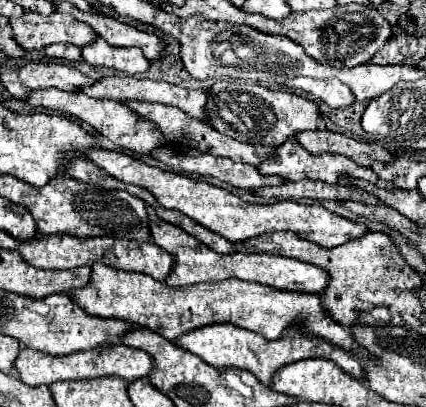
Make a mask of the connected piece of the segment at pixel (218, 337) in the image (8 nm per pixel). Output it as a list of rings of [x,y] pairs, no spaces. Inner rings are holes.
[[[215,323],[215,325],[209,325],[209,327],[201,327],[201,329],[195,329],[183,337],[177,339],[177,343],[199,355],[205,363],[213,365],[213,367],[219,367],[219,369],[225,369],[225,367],[237,367],[237,369],[245,369],[245,371],[251,371],[263,385],[269,385],[273,375],[289,365],[289,363],[295,363],[299,359],[309,359],[309,357],[323,357],[323,359],[329,359],[333,361],[337,367],[341,367],[347,375],[359,379],[359,381],[365,381],[365,371],[361,367],[361,363],[351,355],[351,353],[345,353],[341,349],[337,349],[335,345],[329,345],[327,341],[321,341],[319,337],[305,337],[305,333],[297,331],[297,329],[289,329],[287,333],[283,333],[283,337],[275,339],[275,341],[267,341],[265,337],[253,333],[253,331],[247,331],[243,327],[235,327],[231,323]]]

